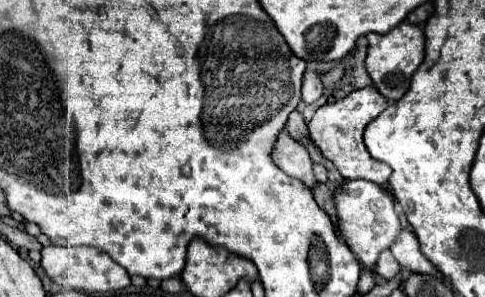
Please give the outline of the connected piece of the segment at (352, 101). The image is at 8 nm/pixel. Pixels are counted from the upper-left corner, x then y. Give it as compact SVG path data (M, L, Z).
M365 87L359 91L349 93L345 99L339 99L335 103L323 105L317 109L309 123L309 133L313 143L321 149L321 153L339 169L339 173L345 179L367 179L377 185L385 185L391 167L373 159L363 143L363 131L365 127L389 105L389 101L375 89L375 87Z

